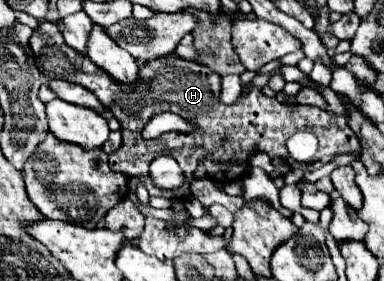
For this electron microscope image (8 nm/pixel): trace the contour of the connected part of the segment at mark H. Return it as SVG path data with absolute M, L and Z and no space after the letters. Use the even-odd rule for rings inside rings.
M42 21L32 37L30 37L30 49L36 57L38 69L52 79L64 79L70 83L84 85L90 89L102 105L120 121L122 125L122 147L110 155L110 169L116 173L124 173L128 177L140 177L144 181L144 187L148 193L154 197L178 197L186 199L190 195L190 181L194 179L194 173L198 171L200 165L204 165L206 175L224 185L228 181L240 179L246 169L234 169L234 167L248 167L248 161L256 153L266 153L270 159L284 159L292 169L300 169L302 165L294 161L288 151L286 151L286 141L296 133L296 131L312 131L318 137L318 151L316 155L308 161L314 163L316 159L324 155L338 155L338 153L358 153L360 151L360 141L354 135L354 131L348 127L346 117L330 115L324 109L318 107L308 107L308 105L286 105L280 103L276 97L266 97L260 87L250 87L246 97L238 97L236 103L224 105L220 101L220 91L222 91L222 81L220 77L206 69L204 65L180 59L176 55L162 57L162 61L150 61L140 69L140 79L134 85L114 85L110 77L104 77L102 69L98 69L88 57L78 55L74 49L70 49L64 43L62 33L58 27L50 21ZM170 111L176 113L192 123L198 125L198 131L192 131L190 135L184 133L164 133L158 139L144 141L140 131L144 123L154 115ZM158 155L172 155L178 165L182 167L186 175L184 187L176 191L162 191L152 185L152 179L148 175L150 161Z

